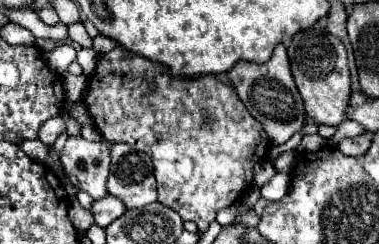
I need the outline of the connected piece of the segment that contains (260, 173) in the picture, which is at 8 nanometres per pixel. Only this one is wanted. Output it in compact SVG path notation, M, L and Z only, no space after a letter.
M262 162L254 167L253 182L259 188L267 183L276 173L273 165L269 162Z

